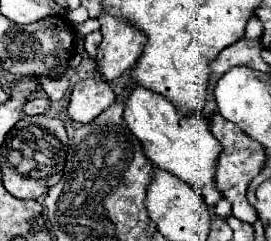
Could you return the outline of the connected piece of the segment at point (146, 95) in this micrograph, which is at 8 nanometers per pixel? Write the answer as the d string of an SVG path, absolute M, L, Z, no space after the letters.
M143 86L131 88L129 96L123 102L125 102L123 118L129 130L141 140L147 158L155 166L191 184L205 200L205 204L213 208L221 200L221 194L215 188L215 174L213 174L217 156L221 152L221 144L211 134L205 118L199 114L195 116L179 114L179 110L165 96L159 96L157 92L151 92L149 88Z

